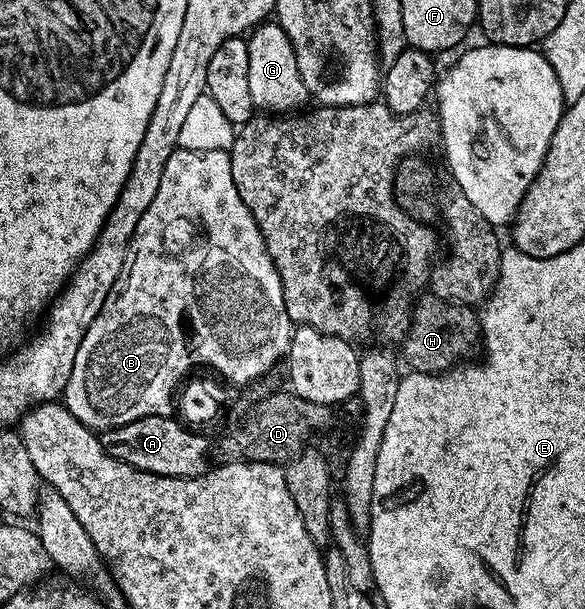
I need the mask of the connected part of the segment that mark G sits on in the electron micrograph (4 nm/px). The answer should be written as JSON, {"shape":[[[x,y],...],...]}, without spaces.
{"shape":[[[279,22],[257,24],[247,37],[250,54],[250,98],[253,109],[264,114],[292,114],[305,107],[310,97],[302,74],[298,74],[298,58],[290,38]]]}

